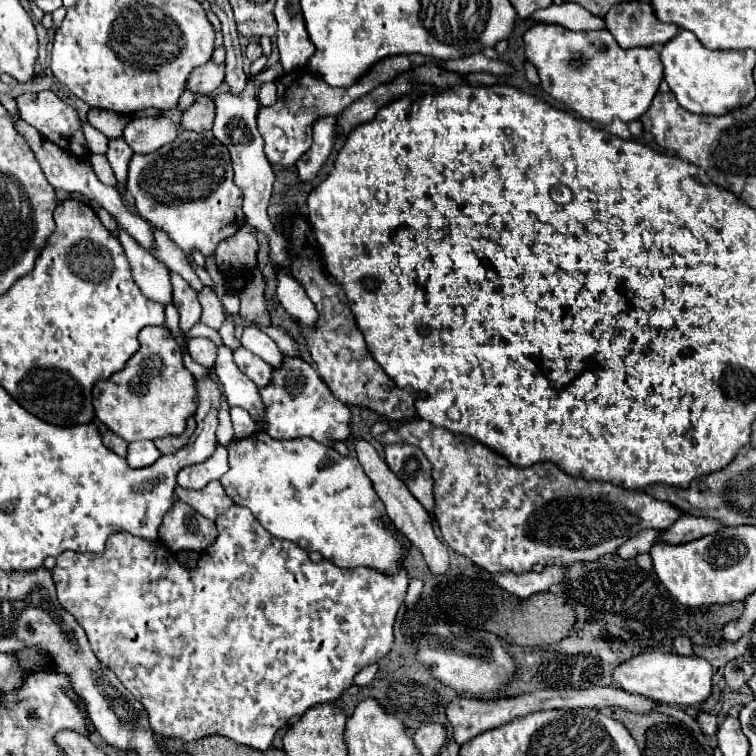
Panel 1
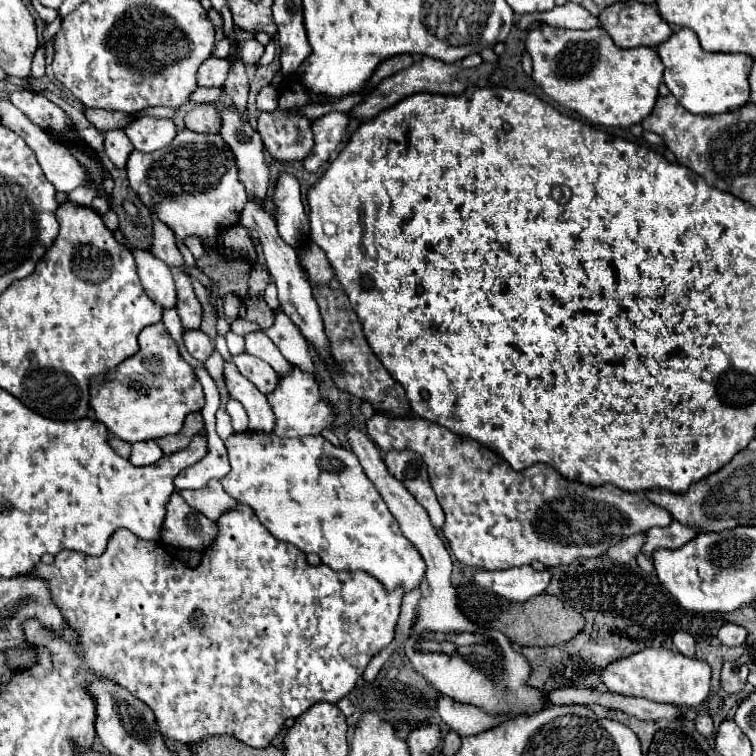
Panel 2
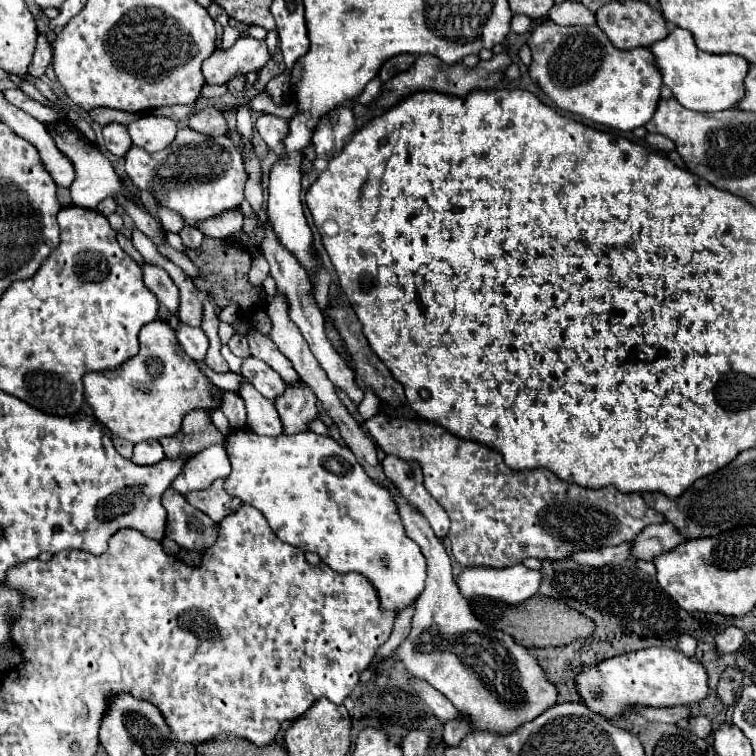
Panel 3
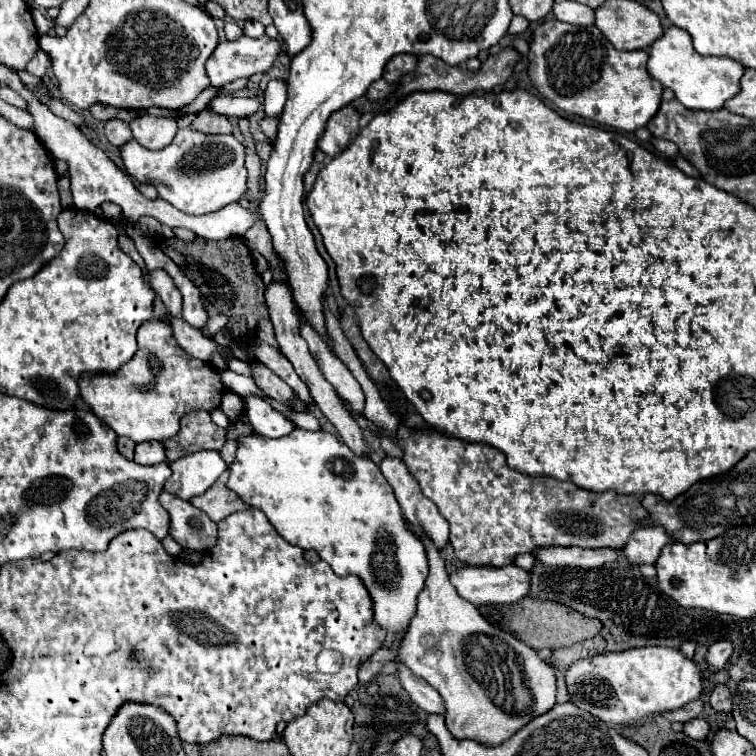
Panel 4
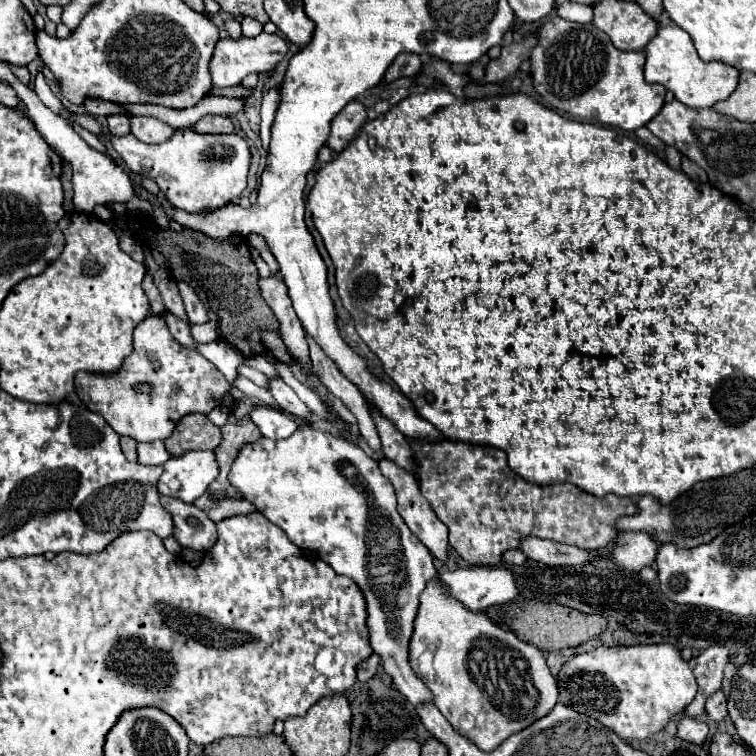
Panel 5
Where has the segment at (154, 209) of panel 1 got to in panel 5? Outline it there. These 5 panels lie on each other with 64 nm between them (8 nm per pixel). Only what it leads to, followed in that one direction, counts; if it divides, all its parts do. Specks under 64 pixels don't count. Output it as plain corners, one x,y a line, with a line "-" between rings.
180,128
174,132
174,136
168,142
158,144
158,146
138,142
134,134
122,136
118,140
112,138
112,146
122,156
130,172
142,178
152,178
160,186
160,192
166,196
166,200
184,212
202,212
202,210
222,208
228,202
236,200
246,188
246,176
250,168
250,150
248,150
248,144
238,134
216,136
216,134
198,134
192,128

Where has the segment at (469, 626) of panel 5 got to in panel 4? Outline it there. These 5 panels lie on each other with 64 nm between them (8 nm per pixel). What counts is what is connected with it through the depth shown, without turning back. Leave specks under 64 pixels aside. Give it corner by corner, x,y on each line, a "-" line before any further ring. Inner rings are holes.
410,526
410,530
426,548
430,572
426,588
418,596
416,622
410,622
408,632
396,650
396,660
438,690
448,710
446,728
456,740
472,738
486,746
500,744
556,704
554,670
536,654
536,650
488,624
476,606
460,598
448,578
442,552
430,542
422,528
-
428,652
438,654
438,658
442,656
438,668
422,662

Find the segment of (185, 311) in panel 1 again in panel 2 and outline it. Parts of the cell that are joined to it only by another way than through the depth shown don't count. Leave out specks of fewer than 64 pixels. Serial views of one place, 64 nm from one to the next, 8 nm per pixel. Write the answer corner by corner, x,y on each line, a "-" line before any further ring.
172,268
172,276
174,276
174,284
176,284
176,310
180,314
182,326
184,330
196,330
200,328
202,322
202,304
198,302
194,288
190,284
190,278
178,270

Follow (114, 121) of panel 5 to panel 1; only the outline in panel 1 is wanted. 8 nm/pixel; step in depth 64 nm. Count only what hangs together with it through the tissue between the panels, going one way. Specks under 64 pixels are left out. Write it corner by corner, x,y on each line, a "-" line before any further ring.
122,138
110,140
110,148
108,148
108,162
116,174
118,184
126,184
126,174
128,174
128,162
134,156
134,152
130,152
130,146
124,144

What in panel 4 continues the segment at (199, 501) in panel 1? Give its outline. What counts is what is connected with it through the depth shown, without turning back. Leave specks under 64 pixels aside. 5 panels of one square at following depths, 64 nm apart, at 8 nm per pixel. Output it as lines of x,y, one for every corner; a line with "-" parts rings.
224,472
204,494
190,498
190,504
206,512
214,522
220,522
226,516
248,508
246,502
236,492
230,492
226,488
226,480
228,480
228,472

